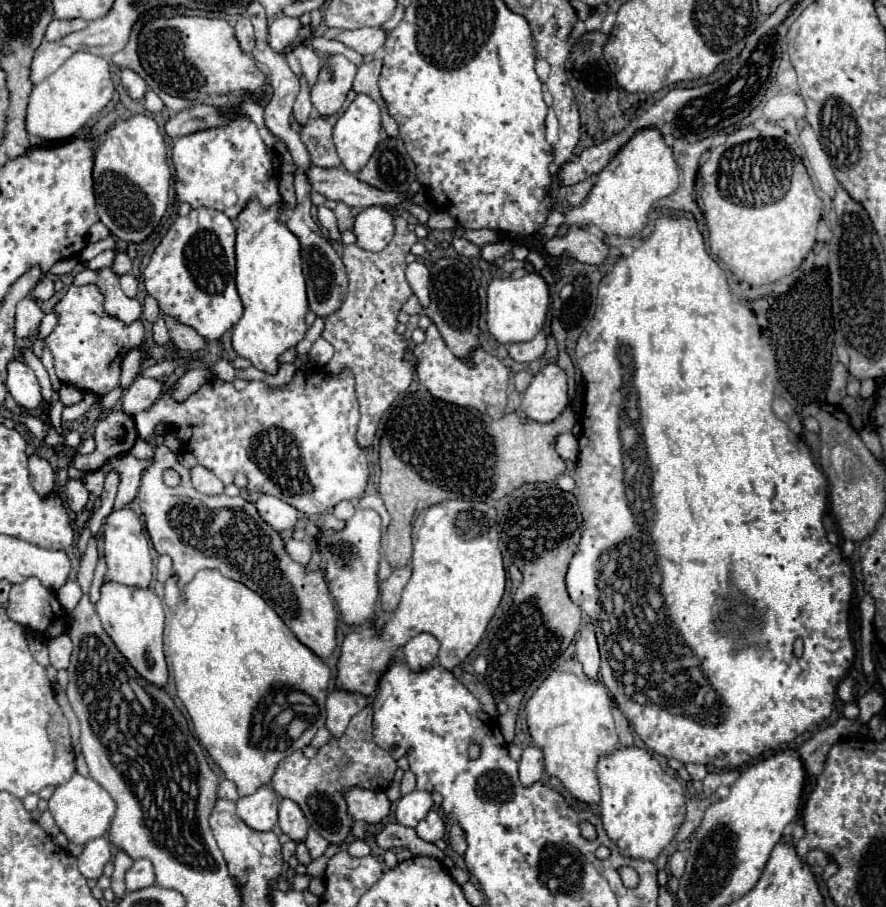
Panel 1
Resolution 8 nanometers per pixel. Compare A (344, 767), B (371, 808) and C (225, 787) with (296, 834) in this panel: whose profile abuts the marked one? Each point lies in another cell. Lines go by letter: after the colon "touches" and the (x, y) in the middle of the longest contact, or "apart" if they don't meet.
A: touches (300, 809)
B: apart
C: apart

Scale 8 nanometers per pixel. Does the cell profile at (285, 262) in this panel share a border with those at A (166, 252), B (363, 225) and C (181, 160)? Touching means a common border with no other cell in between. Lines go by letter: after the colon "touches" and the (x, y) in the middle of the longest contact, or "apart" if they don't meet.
A: touches (235, 276)
B: apart
C: touches (259, 203)

